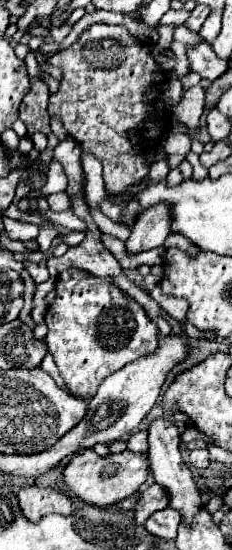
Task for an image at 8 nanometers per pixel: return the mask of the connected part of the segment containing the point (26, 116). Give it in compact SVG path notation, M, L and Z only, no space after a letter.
M31 77L31 89L23 97L19 107L19 119L27 127L27 135L43 133L49 135L49 113L47 113L47 99L49 99L49 87L41 81Z

